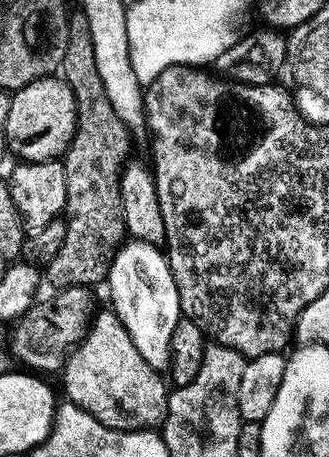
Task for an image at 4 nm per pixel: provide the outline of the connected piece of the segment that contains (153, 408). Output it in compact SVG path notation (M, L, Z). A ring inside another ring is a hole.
M106 310L92 318L83 340L67 356L61 372L66 398L114 431L158 428L167 418L168 384L164 376L162 379L159 376L162 374L137 353L137 345L133 345L114 310Z

